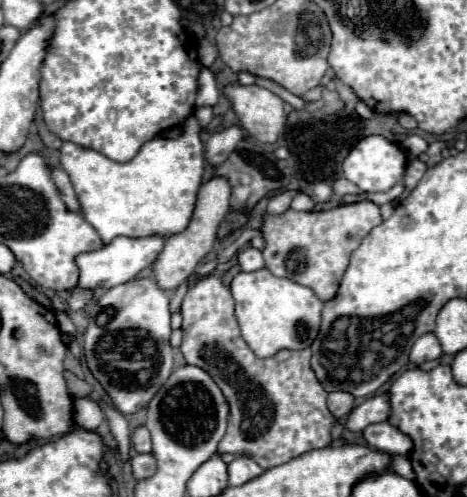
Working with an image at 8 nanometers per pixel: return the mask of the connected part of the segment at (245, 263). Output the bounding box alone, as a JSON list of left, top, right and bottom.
[237,249,265,271]

